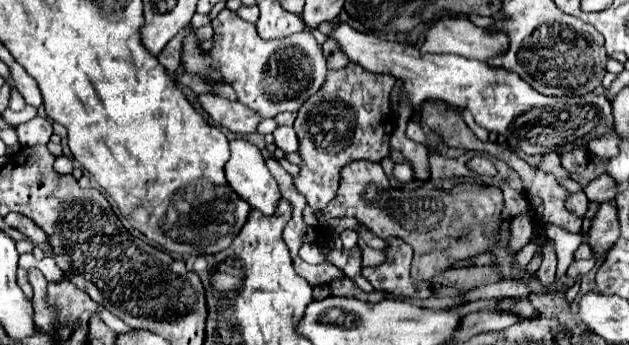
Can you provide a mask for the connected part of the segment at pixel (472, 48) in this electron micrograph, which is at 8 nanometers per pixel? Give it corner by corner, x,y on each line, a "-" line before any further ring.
459,16
459,18
443,18
439,20
425,38
425,44
421,46
420,52
423,54
443,54
443,52
451,52
451,54
459,54
465,58
475,58
475,60
491,60
495,56
499,56
501,52
507,52
509,48
509,36
505,32
491,32
489,28
481,28
475,26
469,18

